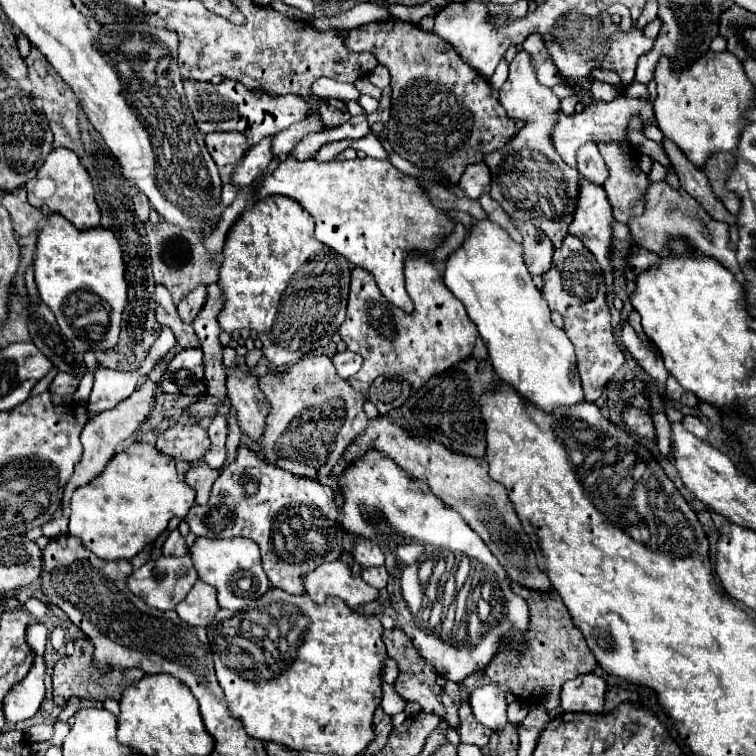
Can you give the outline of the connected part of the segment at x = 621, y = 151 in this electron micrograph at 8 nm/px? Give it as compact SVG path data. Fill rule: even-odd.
M599 144L599 152L609 170L603 188L611 202L615 220L621 222L629 222L629 218L643 212L641 198L649 186L647 174L639 168L637 154L627 148L627 144Z

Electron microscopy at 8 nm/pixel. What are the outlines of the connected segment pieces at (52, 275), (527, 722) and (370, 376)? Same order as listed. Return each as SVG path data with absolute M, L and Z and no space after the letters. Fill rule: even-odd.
M49 216L39 230L39 242L35 252L35 282L41 300L51 308L61 332L73 342L77 352L85 354L87 350L113 350L117 346L121 316L127 306L127 280L121 246L111 230L97 226L87 232L79 232L69 220L63 220L63 216Z
M537 704L537 706L529 708L527 718L521 724L517 724L517 728L539 728L539 730L543 730L547 726L547 722L549 722L549 714L547 714L545 706Z
M407 254L405 284L415 306L411 314L383 300L385 296L379 292L371 272L351 266L349 306L339 334L347 348L363 358L361 370L349 378L351 386L361 394L369 392L369 384L375 380L375 376L401 376L413 386L415 392L431 376L451 368L459 360L469 358L473 352L479 332L469 320L461 300L457 300L453 292L445 288L433 260L425 258L425 254Z

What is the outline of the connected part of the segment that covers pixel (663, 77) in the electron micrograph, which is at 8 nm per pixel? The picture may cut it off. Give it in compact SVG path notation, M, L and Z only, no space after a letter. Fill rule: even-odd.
M709 50L695 64L679 72L671 68L669 58L659 58L653 78L657 82L657 98L653 102L655 122L697 168L703 168L711 152L733 150L737 146L743 128L739 120L753 104L753 84L745 76L743 64L731 52Z

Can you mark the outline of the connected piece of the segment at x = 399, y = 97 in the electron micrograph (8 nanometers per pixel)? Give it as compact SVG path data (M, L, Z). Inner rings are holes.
M387 18L381 22L369 22L359 28L339 30L343 44L351 50L369 50L391 72L391 118L387 124L387 140L401 158L409 160L421 170L439 170L449 178L449 186L459 186L459 178L473 162L481 162L489 152L503 148L519 128L523 120L507 118L499 104L497 90L475 68L465 64L461 56L435 32L425 32L411 22Z

